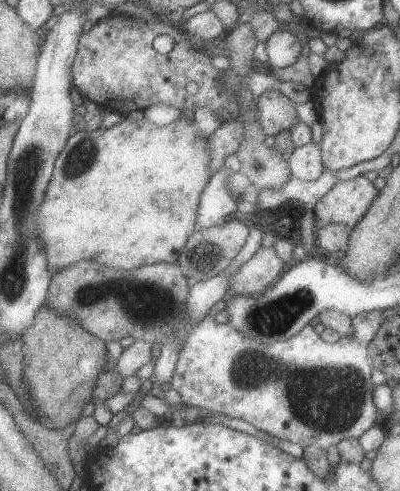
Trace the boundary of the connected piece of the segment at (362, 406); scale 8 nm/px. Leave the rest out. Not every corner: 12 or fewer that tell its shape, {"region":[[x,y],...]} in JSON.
{"region":[[214,320],[182,350],[188,406],[322,451],[381,418],[367,345],[262,345]]}

